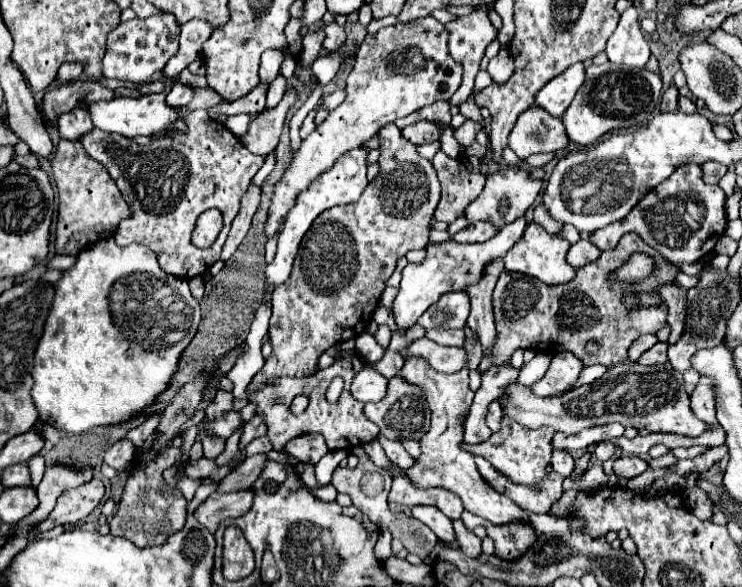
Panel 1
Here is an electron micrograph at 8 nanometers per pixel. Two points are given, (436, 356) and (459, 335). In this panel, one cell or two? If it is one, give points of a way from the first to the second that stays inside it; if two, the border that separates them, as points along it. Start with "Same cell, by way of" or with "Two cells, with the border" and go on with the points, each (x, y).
Two cells, with the border (425, 337), (429, 340), (432, 340), (433, 342), (436, 342), (437, 344), (442, 344), (450, 347), (464, 347)

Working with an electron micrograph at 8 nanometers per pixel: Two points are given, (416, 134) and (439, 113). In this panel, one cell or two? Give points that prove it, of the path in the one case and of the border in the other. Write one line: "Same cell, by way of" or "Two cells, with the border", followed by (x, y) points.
Two cells, with the border (401, 131), (403, 130), (403, 128), (406, 128), (411, 124), (419, 123), (420, 121), (429, 121), (430, 123), (437, 123), (440, 127), (444, 127)

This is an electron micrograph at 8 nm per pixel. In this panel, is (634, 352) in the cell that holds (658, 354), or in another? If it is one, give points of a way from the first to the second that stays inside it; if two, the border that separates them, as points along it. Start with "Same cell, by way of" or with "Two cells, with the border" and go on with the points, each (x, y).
Two cells, with the border (638, 362), (639, 358), (647, 350), (649, 350), (649, 348), (652, 348), (655, 344), (657, 344), (658, 341)

